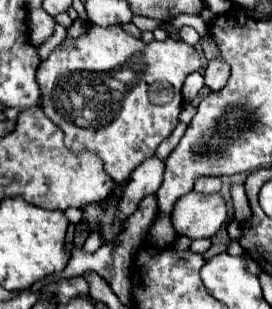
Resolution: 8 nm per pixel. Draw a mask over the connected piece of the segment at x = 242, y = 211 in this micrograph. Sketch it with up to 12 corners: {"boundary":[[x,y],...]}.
{"boundary":[[232,184],[236,220],[250,218],[244,184]]}

